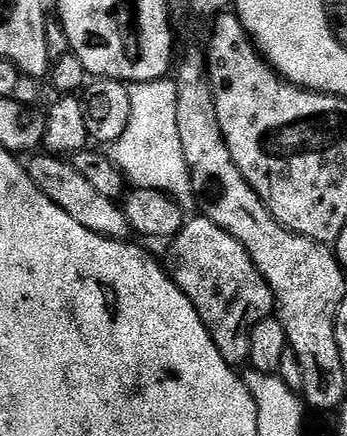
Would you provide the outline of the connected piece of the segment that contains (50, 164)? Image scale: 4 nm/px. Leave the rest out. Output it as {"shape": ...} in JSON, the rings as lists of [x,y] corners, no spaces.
{"shape":[[[35,155],[30,158],[30,160],[32,159],[31,165],[29,161],[26,171],[33,179],[33,183],[37,183],[37,187],[45,195],[49,195],[49,199],[53,199],[53,203],[57,203],[57,207],[61,207],[61,211],[65,211],[65,215],[73,215],[73,219],[77,219],[77,223],[81,223],[81,227],[89,227],[89,231],[102,237],[123,239],[128,236],[127,217],[116,202],[105,199],[105,195],[100,195],[70,163],[65,163],[62,156],[39,156]]]}

